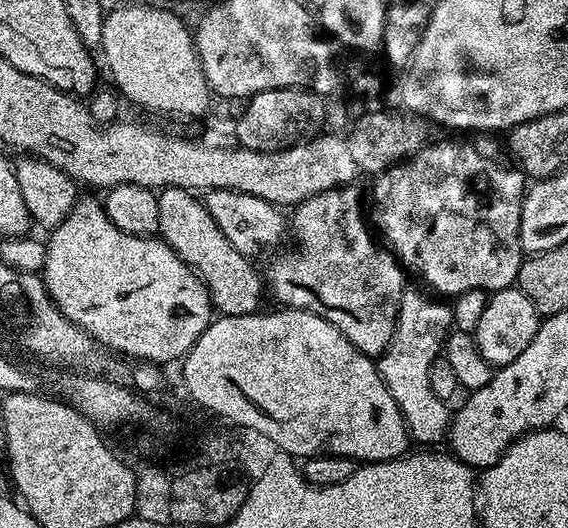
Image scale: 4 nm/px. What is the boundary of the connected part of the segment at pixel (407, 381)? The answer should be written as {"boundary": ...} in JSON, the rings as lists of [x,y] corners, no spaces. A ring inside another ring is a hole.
{"boundary":[[[409,287],[402,292],[393,338],[376,366],[383,383],[387,383],[387,391],[391,391],[391,399],[395,399],[399,411],[405,416],[405,426],[409,429],[410,438],[414,442],[422,441],[425,444],[422,446],[433,447],[440,437],[442,440],[448,434],[451,409],[446,402],[437,398],[435,391],[431,391],[429,375],[431,363],[435,363],[435,359],[442,356],[446,337],[450,334],[453,307],[452,304],[434,299],[420,288],[417,289]]]}

